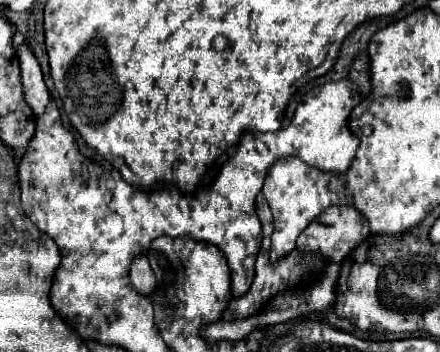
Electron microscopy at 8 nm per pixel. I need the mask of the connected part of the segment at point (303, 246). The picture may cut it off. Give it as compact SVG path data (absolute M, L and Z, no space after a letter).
M333 206L327 208L325 212L321 212L321 216L317 216L297 238L297 248L301 252L315 252L321 254L323 258L341 264L341 260L353 250L357 248L357 244L361 244L361 240L365 240L365 236L369 236L369 224L367 220L361 216L361 212L357 212L355 208L347 208L347 206Z

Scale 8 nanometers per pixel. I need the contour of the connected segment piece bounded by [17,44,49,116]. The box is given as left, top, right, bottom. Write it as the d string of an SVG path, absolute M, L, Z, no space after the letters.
M23 44L17 50L17 56L19 56L19 64L21 64L21 82L23 82L25 100L31 106L31 110L35 112L35 116L41 116L45 112L45 106L49 104L49 92L43 82L39 62L35 60L35 56L27 48L27 44Z

